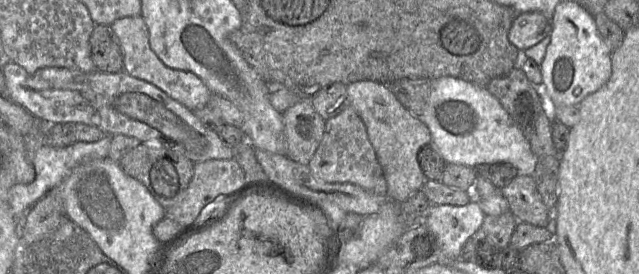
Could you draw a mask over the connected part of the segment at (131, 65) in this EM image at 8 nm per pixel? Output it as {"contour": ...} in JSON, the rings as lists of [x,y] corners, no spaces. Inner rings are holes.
{"contour":[[[140,16],[117,19],[110,25],[119,39],[123,52],[123,71],[137,79],[153,84],[169,97],[181,103],[191,111],[207,105],[212,92],[194,73],[166,66],[153,52],[149,43],[148,28]]]}

